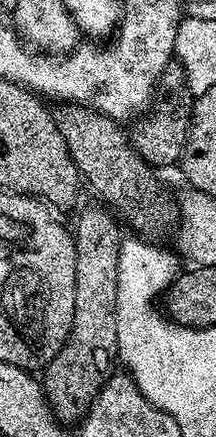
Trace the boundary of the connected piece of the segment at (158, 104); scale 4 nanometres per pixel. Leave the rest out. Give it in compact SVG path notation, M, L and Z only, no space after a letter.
M176 60L170 61L153 88L147 113L132 123L134 126L133 132L131 130L131 143L146 164L160 168L160 166L176 167L180 163L189 131L189 122L193 119L194 97L187 88L187 78L181 65Z

